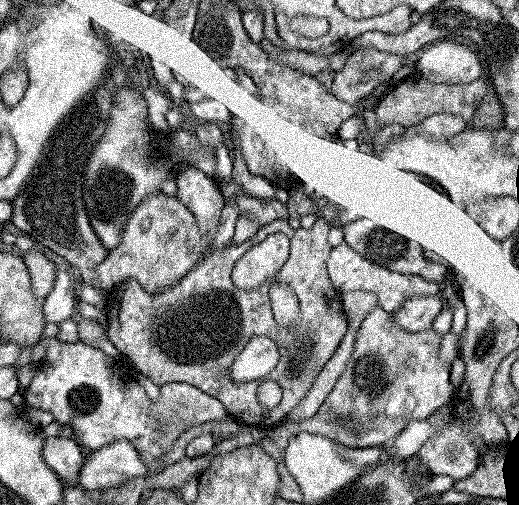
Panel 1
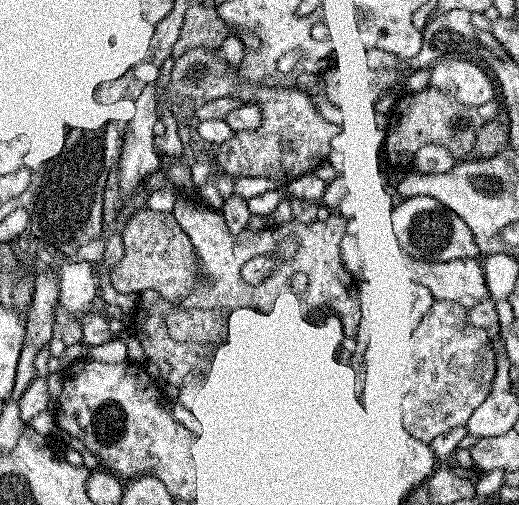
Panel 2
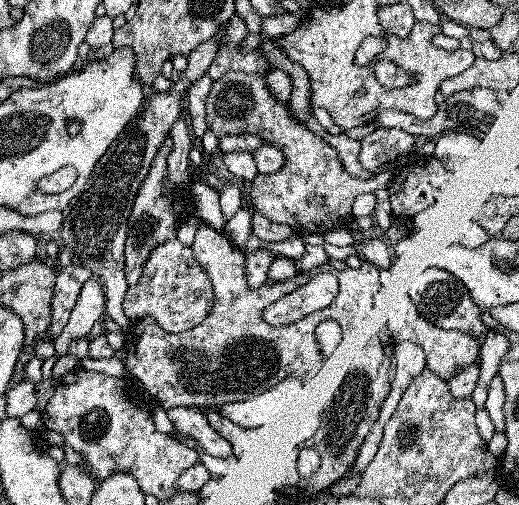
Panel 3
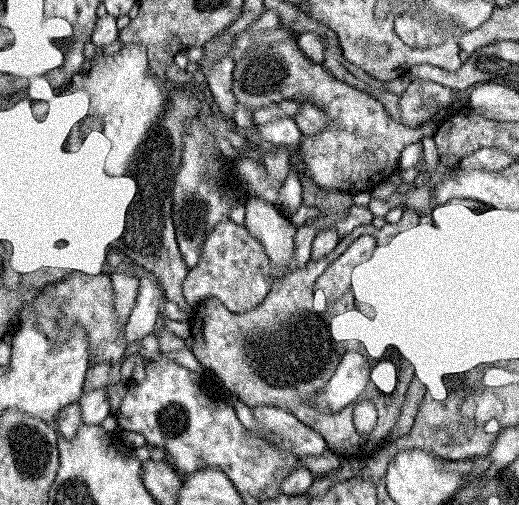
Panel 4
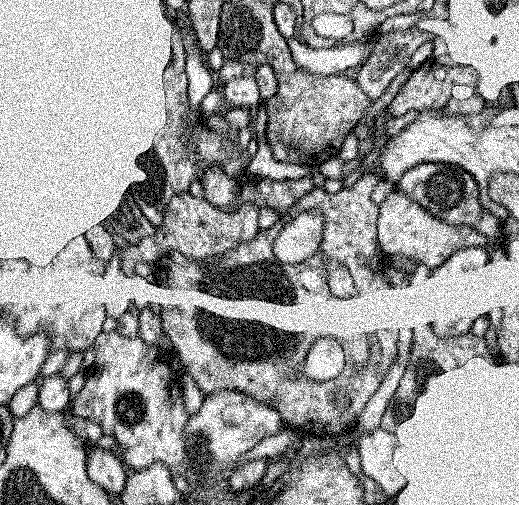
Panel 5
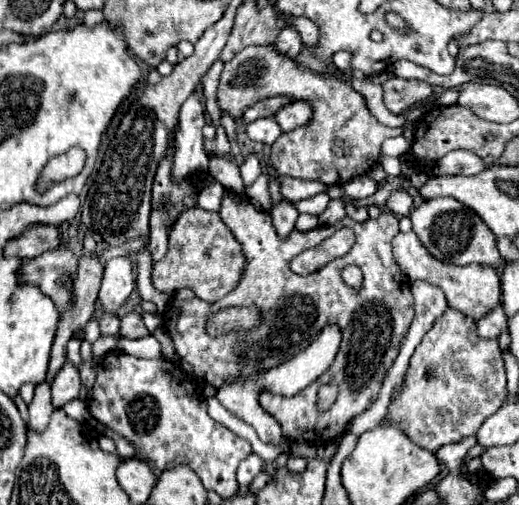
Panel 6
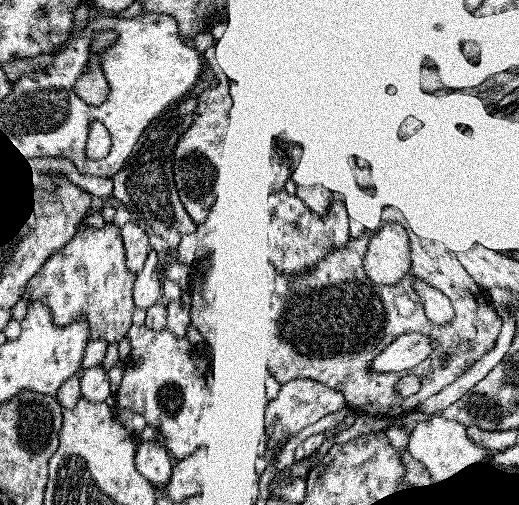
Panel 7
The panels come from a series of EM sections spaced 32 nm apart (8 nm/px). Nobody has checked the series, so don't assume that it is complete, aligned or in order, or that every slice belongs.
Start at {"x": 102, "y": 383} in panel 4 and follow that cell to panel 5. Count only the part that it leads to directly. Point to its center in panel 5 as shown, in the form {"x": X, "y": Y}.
{"x": 54, "y": 363}

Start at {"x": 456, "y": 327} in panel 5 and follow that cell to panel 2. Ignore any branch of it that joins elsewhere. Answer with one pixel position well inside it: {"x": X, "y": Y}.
{"x": 486, "y": 317}

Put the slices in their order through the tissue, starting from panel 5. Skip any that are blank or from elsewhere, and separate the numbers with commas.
5, 7, 1, 4, 3, 6, 2

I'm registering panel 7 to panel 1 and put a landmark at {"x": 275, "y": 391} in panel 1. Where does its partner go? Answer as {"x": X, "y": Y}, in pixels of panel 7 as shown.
{"x": 415, "y": 383}

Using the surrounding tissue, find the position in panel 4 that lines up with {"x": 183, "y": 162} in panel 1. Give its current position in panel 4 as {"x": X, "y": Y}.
{"x": 251, "y": 192}

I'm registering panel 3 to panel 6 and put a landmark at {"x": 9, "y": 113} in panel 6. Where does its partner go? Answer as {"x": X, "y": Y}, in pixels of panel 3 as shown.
{"x": 10, "y": 139}

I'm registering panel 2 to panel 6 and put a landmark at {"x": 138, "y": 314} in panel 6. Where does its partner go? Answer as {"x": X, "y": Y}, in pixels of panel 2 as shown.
{"x": 103, "y": 319}

